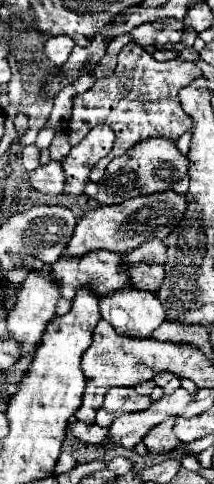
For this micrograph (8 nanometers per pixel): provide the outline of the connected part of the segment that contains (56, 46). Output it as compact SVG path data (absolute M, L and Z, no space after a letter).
M53 36L45 42L45 54L55 66L63 66L73 50L75 42L69 40L69 36Z

